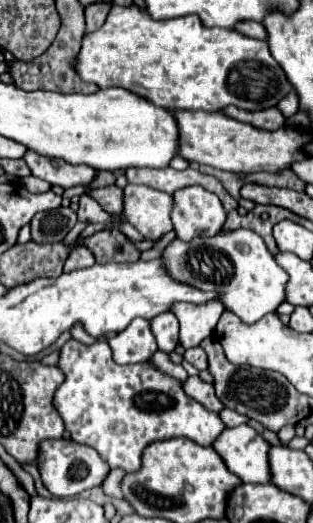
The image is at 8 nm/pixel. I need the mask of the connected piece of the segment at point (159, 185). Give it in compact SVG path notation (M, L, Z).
M131 167L131 169L125 169L125 177L129 183L147 185L147 187L165 191L169 195L173 195L177 189L187 187L187 185L201 185L221 199L225 211L237 209L237 201L223 189L223 185L215 177L203 175L201 171L195 171L195 169L175 171L171 167L165 167L165 169L135 169L135 167Z

